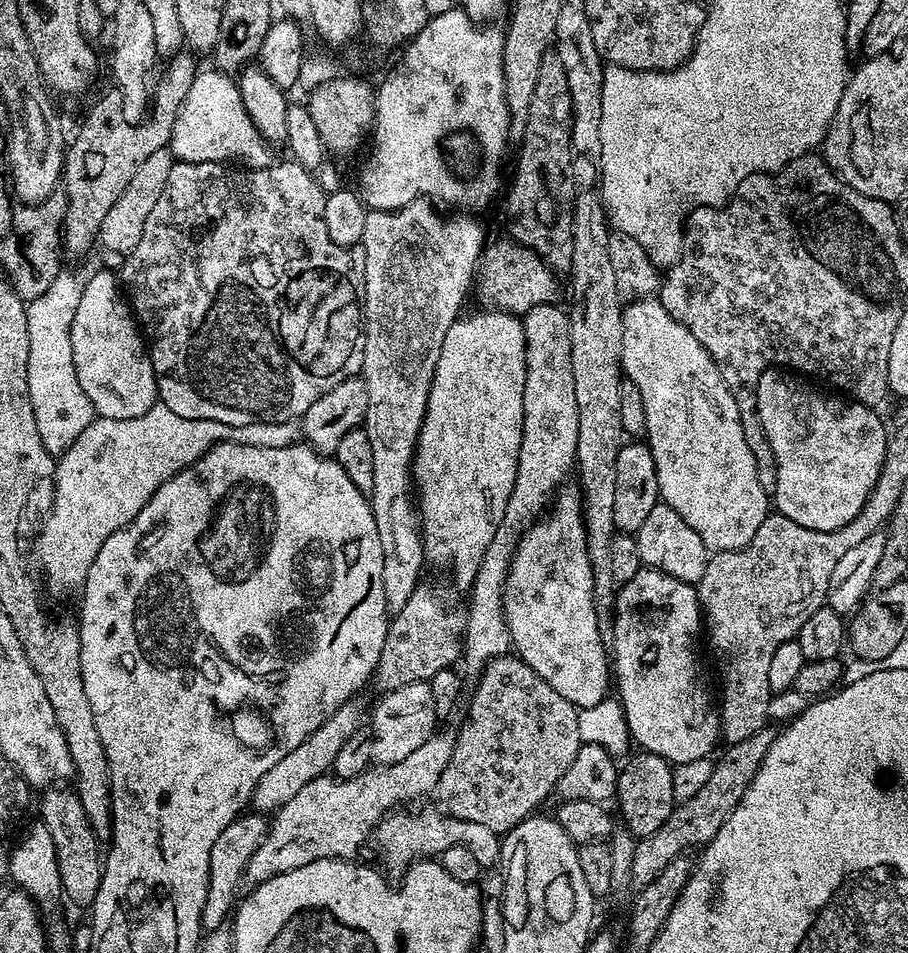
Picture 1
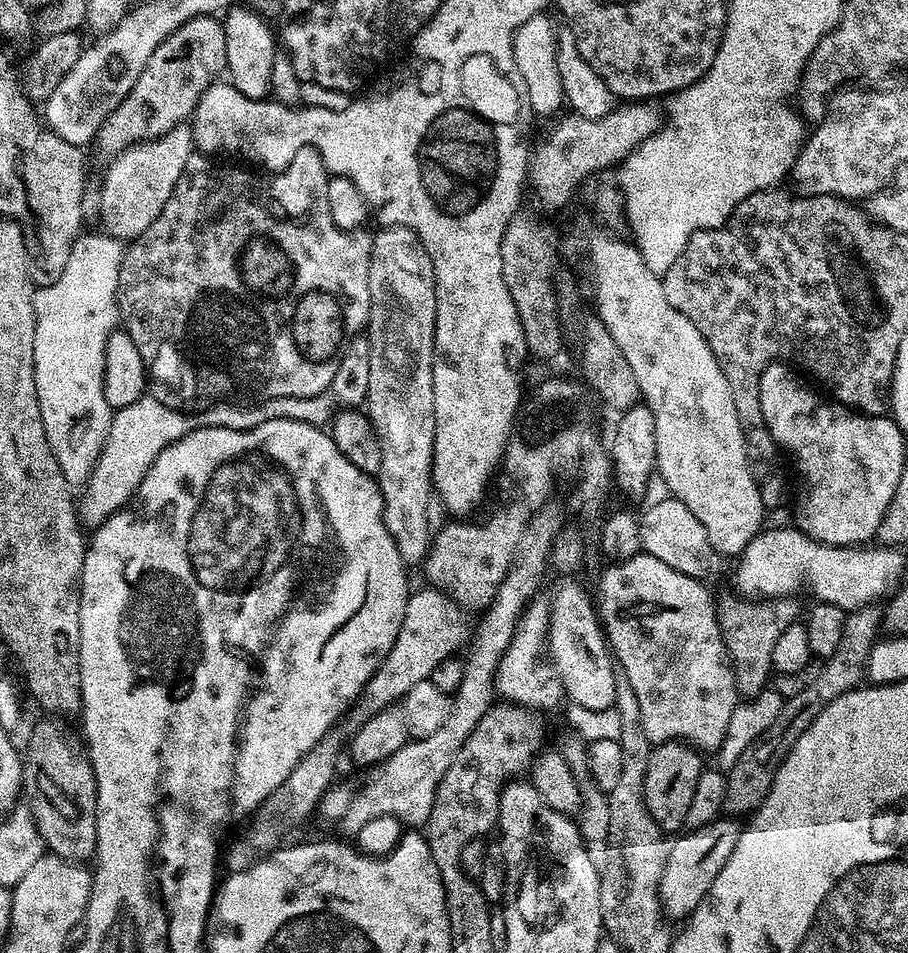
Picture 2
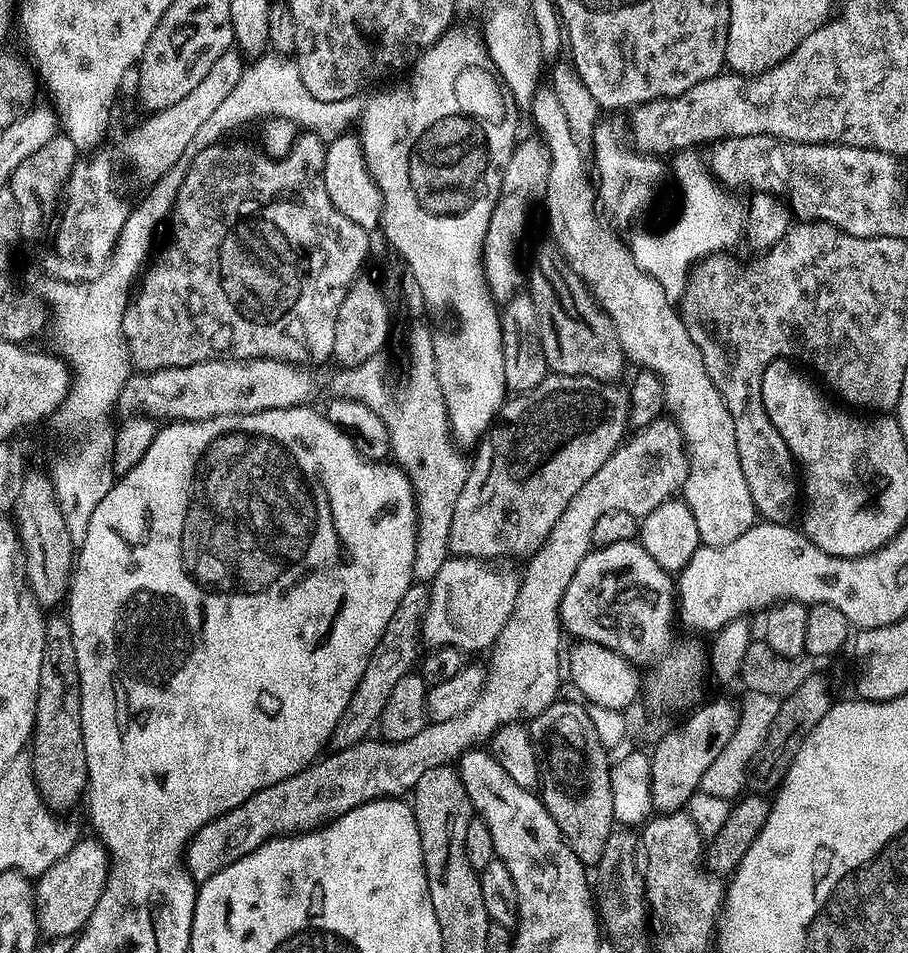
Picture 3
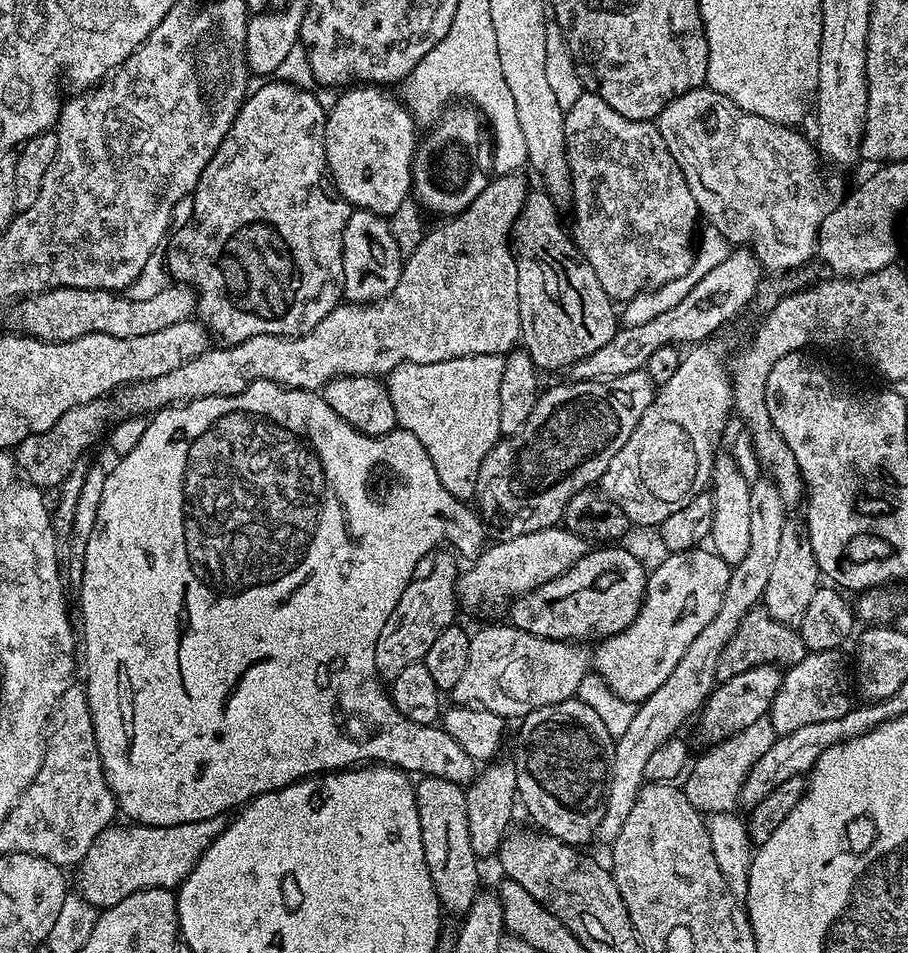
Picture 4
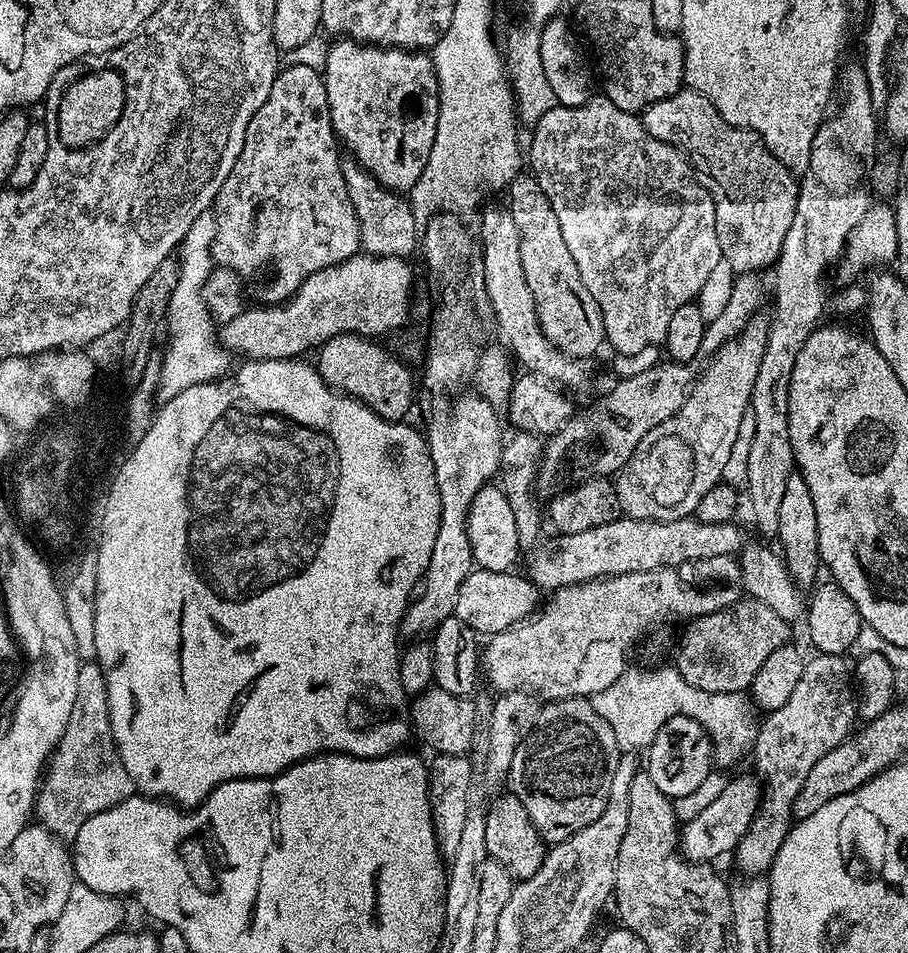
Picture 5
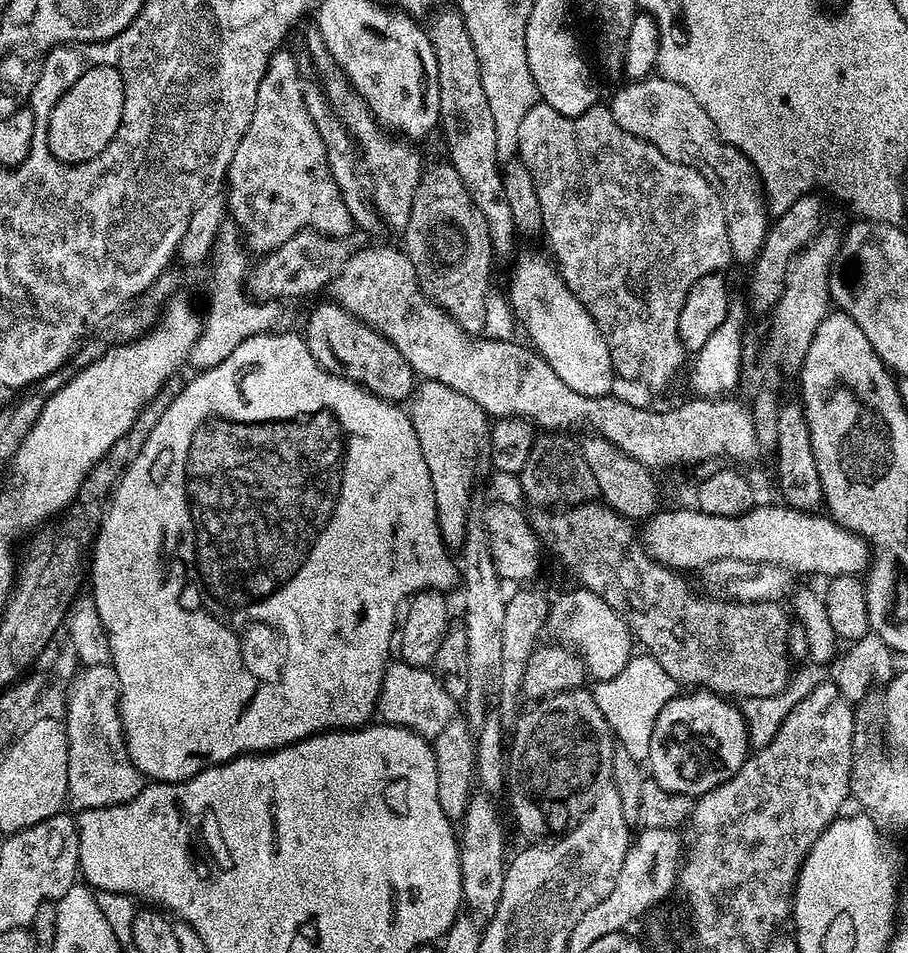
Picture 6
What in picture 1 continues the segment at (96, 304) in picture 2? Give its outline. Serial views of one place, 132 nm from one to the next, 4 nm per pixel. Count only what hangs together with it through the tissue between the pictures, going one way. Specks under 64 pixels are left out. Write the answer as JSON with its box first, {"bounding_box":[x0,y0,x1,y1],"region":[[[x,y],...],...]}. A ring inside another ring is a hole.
{"bounding_box":[26,270,94,458],"region":[[[68,270],[61,271],[54,282],[46,290],[46,294],[38,294],[28,305],[26,326],[30,326],[30,362],[28,363],[28,385],[30,386],[30,406],[34,406],[34,422],[38,422],[38,434],[42,434],[42,446],[52,456],[59,458],[74,446],[74,442],[90,426],[94,413],[90,406],[90,398],[82,394],[82,386],[78,386],[78,374],[74,374],[74,354],[70,350],[70,326],[74,322],[74,310],[82,298],[85,281],[71,276]]]}

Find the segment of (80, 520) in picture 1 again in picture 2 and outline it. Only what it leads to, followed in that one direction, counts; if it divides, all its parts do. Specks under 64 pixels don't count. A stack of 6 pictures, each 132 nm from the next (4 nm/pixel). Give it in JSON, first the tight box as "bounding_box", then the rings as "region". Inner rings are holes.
{"bounding_box":[78,394,334,526],"region":[[[150,394],[130,402],[130,406],[113,411],[112,425],[106,434],[106,442],[96,459],[94,470],[83,485],[84,497],[78,500],[78,516],[85,525],[99,526],[119,512],[135,496],[146,470],[154,466],[154,458],[166,446],[177,444],[183,436],[196,428],[229,428],[230,430],[250,430],[267,420],[286,418],[290,422],[306,422],[315,428],[324,428],[334,415],[334,401],[331,395],[311,396],[310,398],[274,398],[264,404],[241,406],[236,402],[214,404],[202,412],[189,414],[179,412],[170,406],[162,406]]]}

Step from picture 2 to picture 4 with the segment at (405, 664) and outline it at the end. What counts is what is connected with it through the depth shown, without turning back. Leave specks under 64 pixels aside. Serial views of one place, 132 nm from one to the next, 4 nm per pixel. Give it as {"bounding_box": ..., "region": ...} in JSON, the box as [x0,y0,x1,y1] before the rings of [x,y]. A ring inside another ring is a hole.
{"bounding_box":[456,526,586,608],"region":[[[557,526],[546,530],[534,530],[534,534],[522,534],[509,540],[497,539],[489,543],[479,556],[471,561],[468,569],[461,571],[456,577],[456,599],[468,608],[500,608],[511,605],[517,596],[526,594],[570,570],[582,558],[586,551],[586,542],[569,528]]]}

